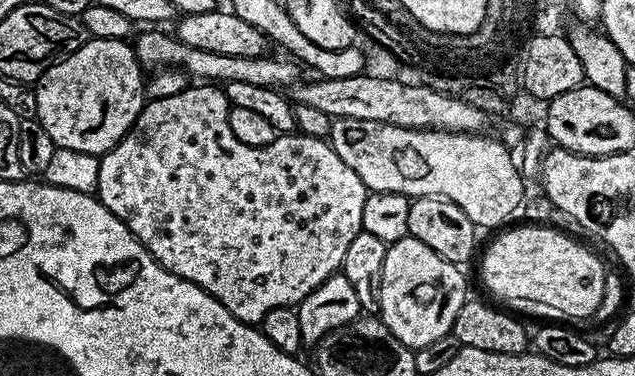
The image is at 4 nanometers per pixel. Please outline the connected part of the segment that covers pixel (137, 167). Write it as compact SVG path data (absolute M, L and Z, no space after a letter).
M195 83L183 89L181 95L148 100L123 140L99 157L97 196L103 206L113 215L117 215L117 219L121 219L125 227L129 227L131 234L145 245L152 257L169 272L201 287L210 297L216 297L239 321L262 323L269 311L286 305L298 306L314 289L321 287L325 279L336 276L342 270L345 251L349 251L353 235L357 235L363 228L361 211L365 211L365 199L369 190L353 171L353 167L346 165L341 155L337 155L337 151L331 148L326 140L302 135L279 135L271 145L266 145L263 149L241 143L241 139L233 135L233 127L229 127L232 108L226 92L211 83Z

